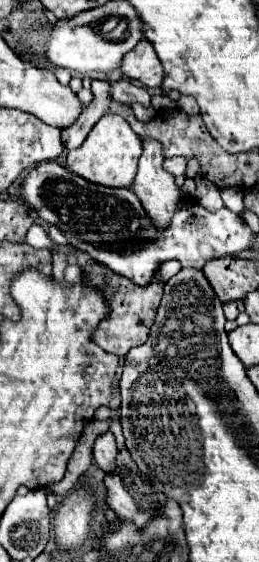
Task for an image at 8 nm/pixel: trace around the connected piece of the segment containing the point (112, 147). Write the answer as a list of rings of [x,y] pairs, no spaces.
[[[103,115],[85,143],[79,149],[69,151],[67,169],[91,183],[101,183],[105,187],[131,187],[137,175],[137,161],[141,157],[143,143],[139,135],[129,127],[129,123],[119,115]]]

